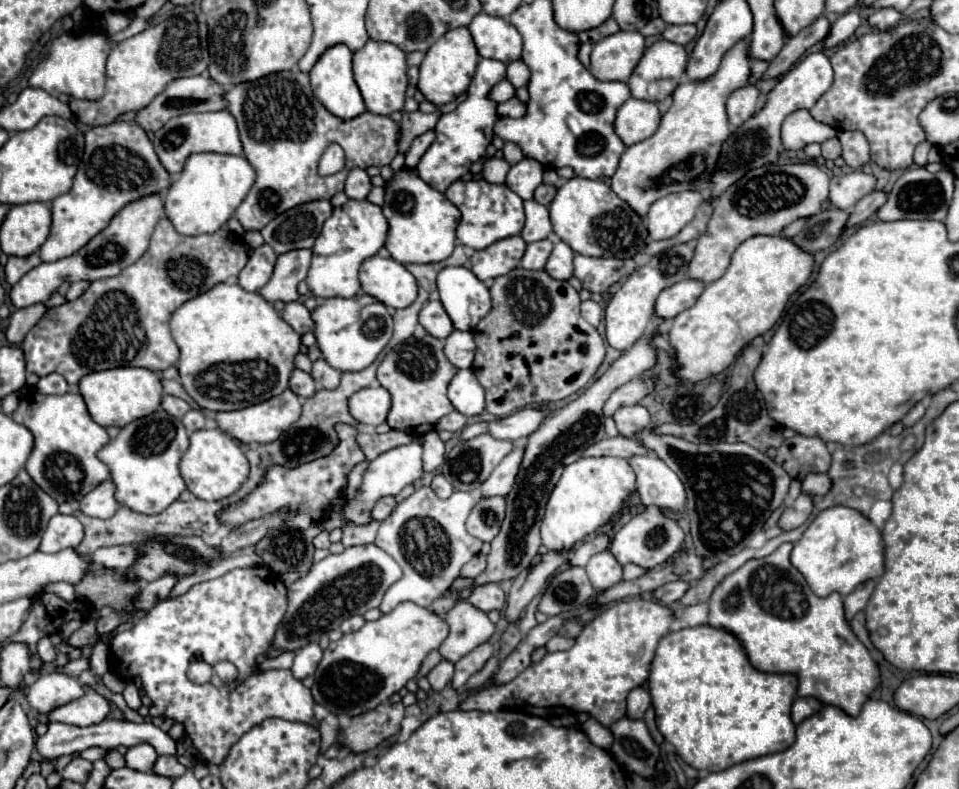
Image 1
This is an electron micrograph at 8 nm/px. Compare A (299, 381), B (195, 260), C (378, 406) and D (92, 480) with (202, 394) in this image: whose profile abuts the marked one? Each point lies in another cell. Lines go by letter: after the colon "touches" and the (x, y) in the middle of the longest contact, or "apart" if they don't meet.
A: touches (290, 376)
B: touches (181, 305)
C: apart
D: apart

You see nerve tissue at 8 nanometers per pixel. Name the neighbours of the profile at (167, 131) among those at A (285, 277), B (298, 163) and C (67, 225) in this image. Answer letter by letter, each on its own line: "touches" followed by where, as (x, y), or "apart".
A: apart
B: touches (237, 128)
C: touches (160, 160)

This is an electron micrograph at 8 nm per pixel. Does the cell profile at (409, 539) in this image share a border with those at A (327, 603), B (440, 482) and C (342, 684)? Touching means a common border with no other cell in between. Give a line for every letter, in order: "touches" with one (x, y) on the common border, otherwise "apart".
A: touches (398, 565)
B: touches (436, 493)
C: touches (407, 601)

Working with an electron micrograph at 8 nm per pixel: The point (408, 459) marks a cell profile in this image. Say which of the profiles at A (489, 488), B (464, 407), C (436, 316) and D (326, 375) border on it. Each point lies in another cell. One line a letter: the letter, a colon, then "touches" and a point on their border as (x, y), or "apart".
A: apart
B: apart
C: apart
D: apart

